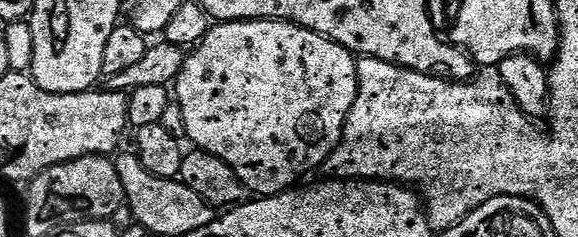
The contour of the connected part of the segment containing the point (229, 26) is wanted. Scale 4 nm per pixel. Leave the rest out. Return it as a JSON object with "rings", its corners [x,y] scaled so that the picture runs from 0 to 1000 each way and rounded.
{"rings":[[[398,84],[375,97],[360,131],[355,169],[337,190],[339,219],[318,257],[318,291],[311,300],[311,333],[303,342],[303,418],[318,447],[325,515],[324,586],[339,603],[341,629],[365,641],[369,658],[382,658],[400,692],[415,738],[424,797],[431,814],[450,827],[476,827],[479,810],[497,810],[524,751],[531,726],[552,713],[578,650],[578,633],[595,578],[595,536],[602,489],[609,477],[612,430],[623,392],[623,333],[616,291],[618,241],[604,203],[593,203],[567,152],[550,143],[535,118],[522,118],[516,101],[500,101],[497,84]]]}

